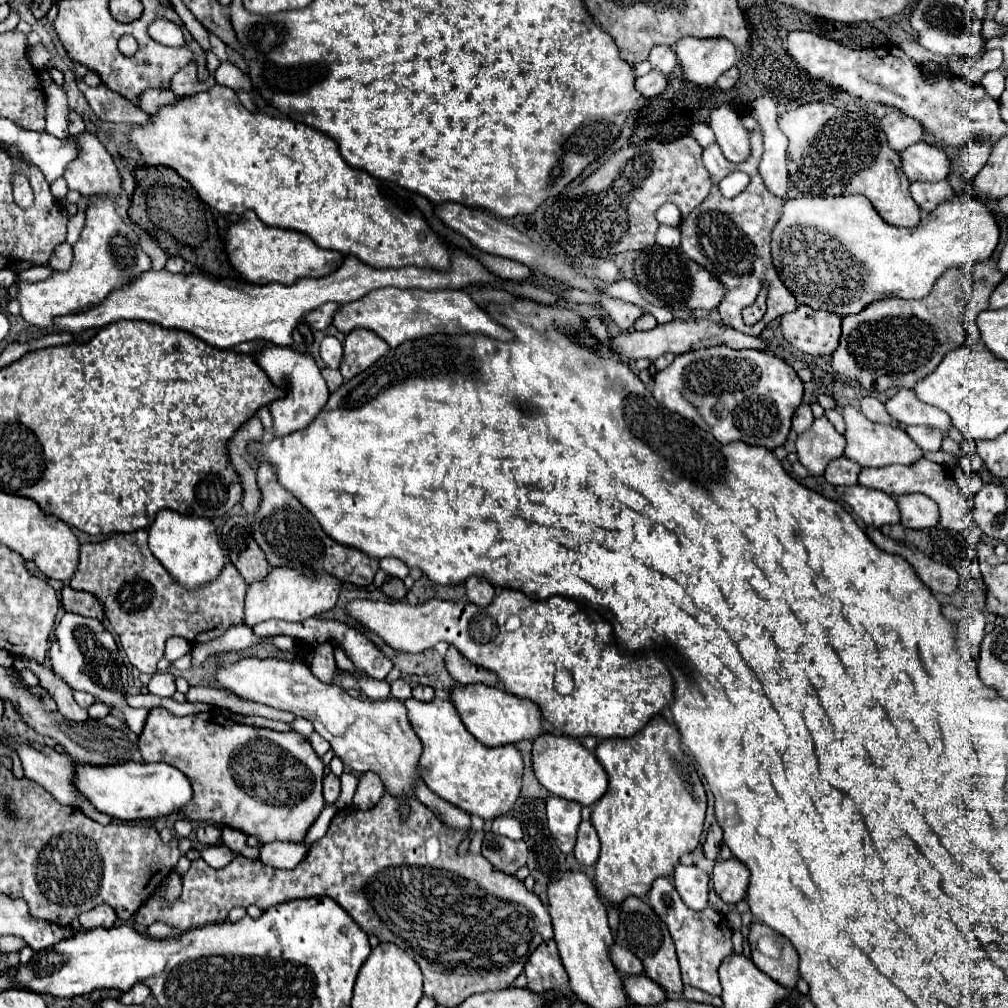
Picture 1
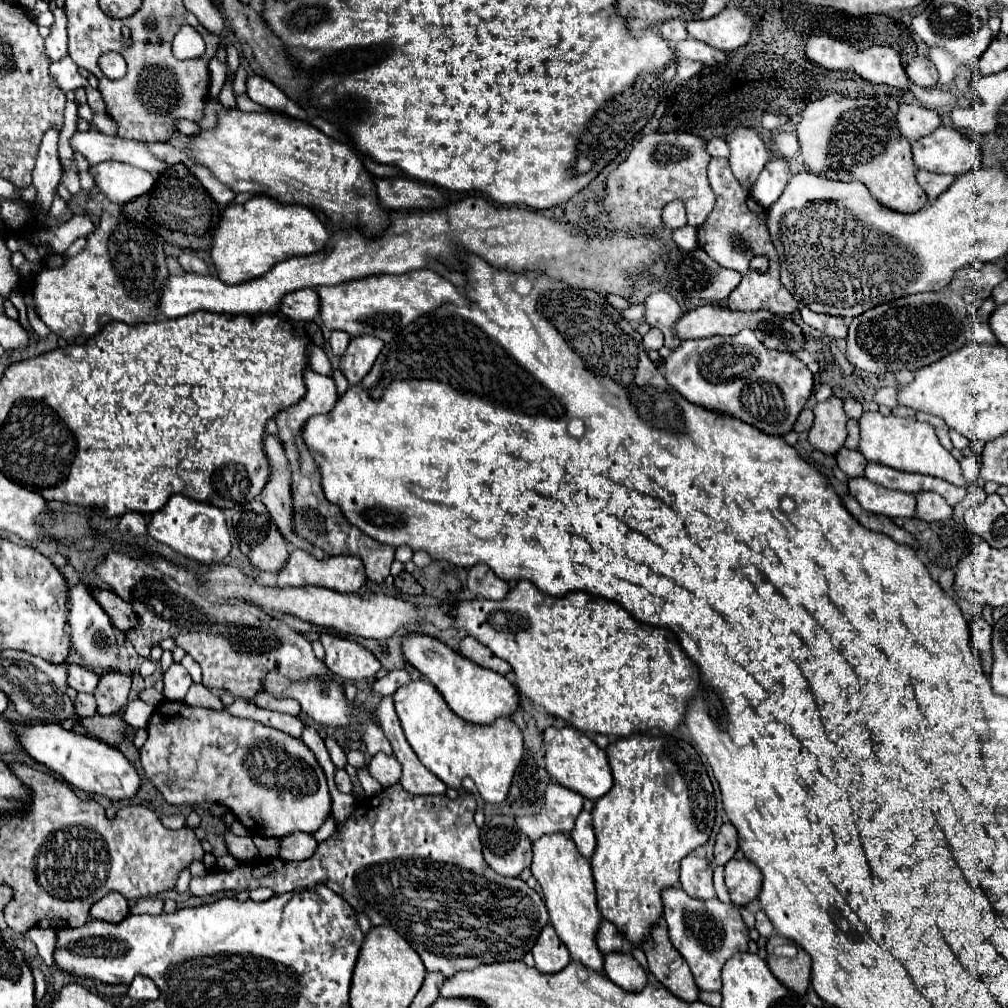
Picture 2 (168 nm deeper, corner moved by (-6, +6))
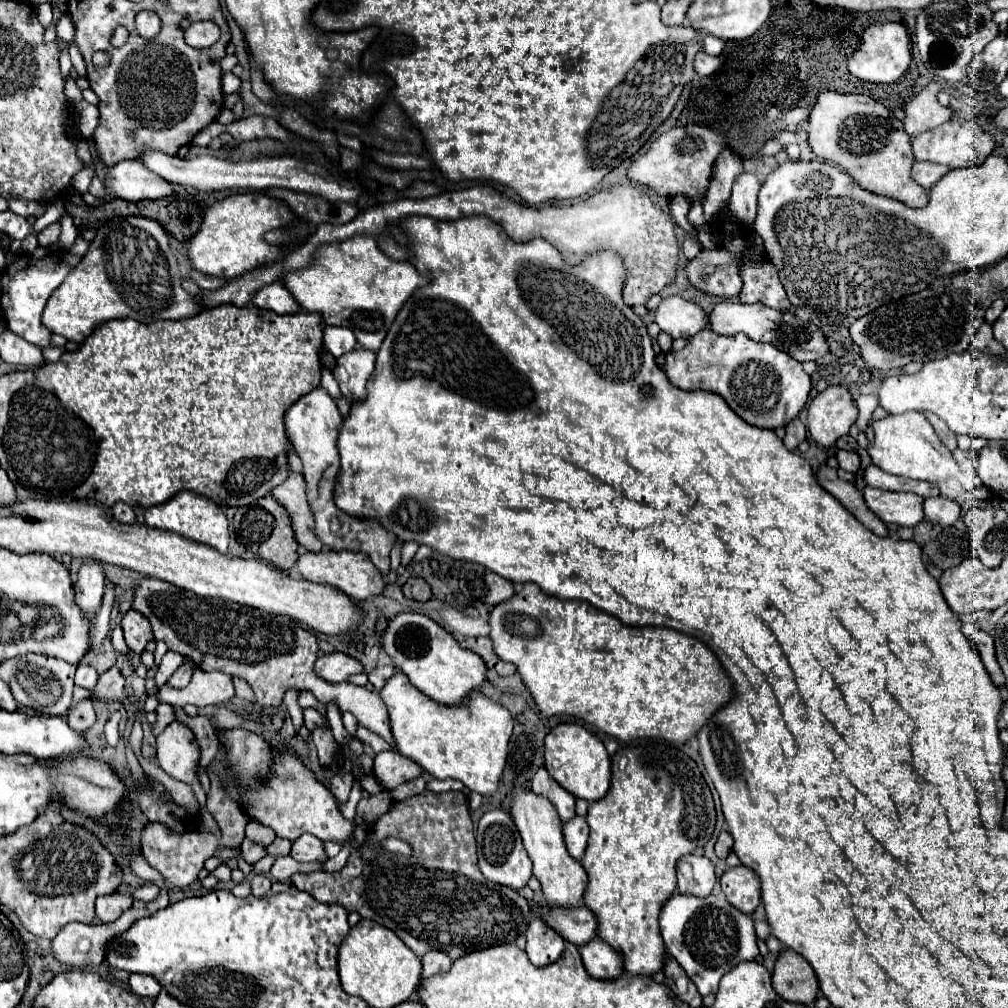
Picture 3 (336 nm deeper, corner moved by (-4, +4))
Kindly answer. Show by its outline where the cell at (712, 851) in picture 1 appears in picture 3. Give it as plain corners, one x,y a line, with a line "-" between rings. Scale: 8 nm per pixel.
722,831
720,837
718,837
718,841
716,841
716,855
720,859
726,859
730,855
730,851
732,851
732,843
734,843
732,835
728,831

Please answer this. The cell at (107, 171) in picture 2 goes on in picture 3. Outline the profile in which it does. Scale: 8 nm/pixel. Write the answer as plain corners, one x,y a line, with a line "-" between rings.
120,161
116,167
106,171
104,177
106,191
124,201
144,201
144,199
160,199
172,197
176,193
174,185
146,169
140,161

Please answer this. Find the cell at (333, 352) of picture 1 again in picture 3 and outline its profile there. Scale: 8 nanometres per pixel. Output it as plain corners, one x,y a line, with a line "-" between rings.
328,325
324,329
324,345
334,357
342,357
344,353
350,353
358,347
356,337
348,327
336,327
336,325

